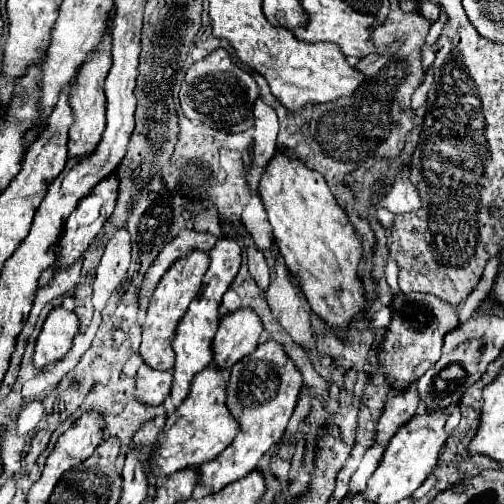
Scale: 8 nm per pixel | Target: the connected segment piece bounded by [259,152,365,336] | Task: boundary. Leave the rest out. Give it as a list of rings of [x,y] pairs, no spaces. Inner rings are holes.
[[[277,152],[261,176],[259,196],[287,270],[299,280],[313,312],[345,336],[349,320],[365,306],[365,294],[357,276],[361,240],[343,208],[335,202],[325,178],[301,160],[291,160],[283,152]]]

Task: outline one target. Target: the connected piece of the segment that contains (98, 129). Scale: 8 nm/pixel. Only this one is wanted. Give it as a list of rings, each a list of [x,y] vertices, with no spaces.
[[[107,30],[103,34],[103,42],[99,44],[99,50],[95,50],[89,58],[89,62],[85,62],[79,68],[79,74],[75,76],[71,88],[67,90],[69,94],[69,106],[73,112],[73,126],[69,128],[69,156],[77,158],[77,156],[85,156],[91,154],[91,150],[95,150],[95,146],[99,144],[103,130],[105,130],[105,92],[103,92],[103,82],[109,74],[111,68],[111,32]]]

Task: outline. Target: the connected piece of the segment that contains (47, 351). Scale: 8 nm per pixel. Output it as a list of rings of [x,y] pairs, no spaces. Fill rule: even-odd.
[[[63,306],[53,308],[43,324],[43,330],[35,346],[33,354],[35,368],[41,370],[47,364],[61,360],[69,352],[77,332],[79,332],[79,318],[75,316],[75,312],[67,312]]]

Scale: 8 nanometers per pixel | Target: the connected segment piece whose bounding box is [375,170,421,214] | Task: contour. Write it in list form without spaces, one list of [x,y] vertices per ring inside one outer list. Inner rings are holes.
[[[407,170],[397,172],[393,186],[389,188],[389,192],[375,204],[375,208],[387,208],[393,214],[399,212],[413,212],[421,206],[421,198],[417,188],[409,182],[407,178]]]

